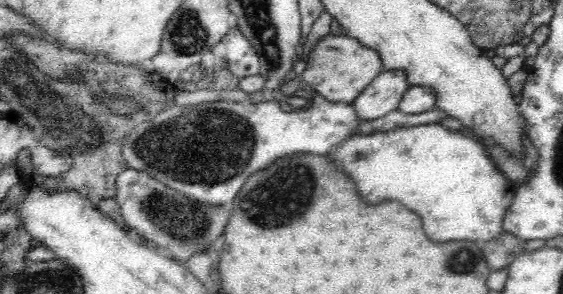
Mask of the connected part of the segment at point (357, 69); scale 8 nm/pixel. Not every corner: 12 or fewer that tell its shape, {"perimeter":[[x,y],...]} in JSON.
{"perimeter":[[330,33],[300,78],[352,104],[384,72],[379,52]]}

